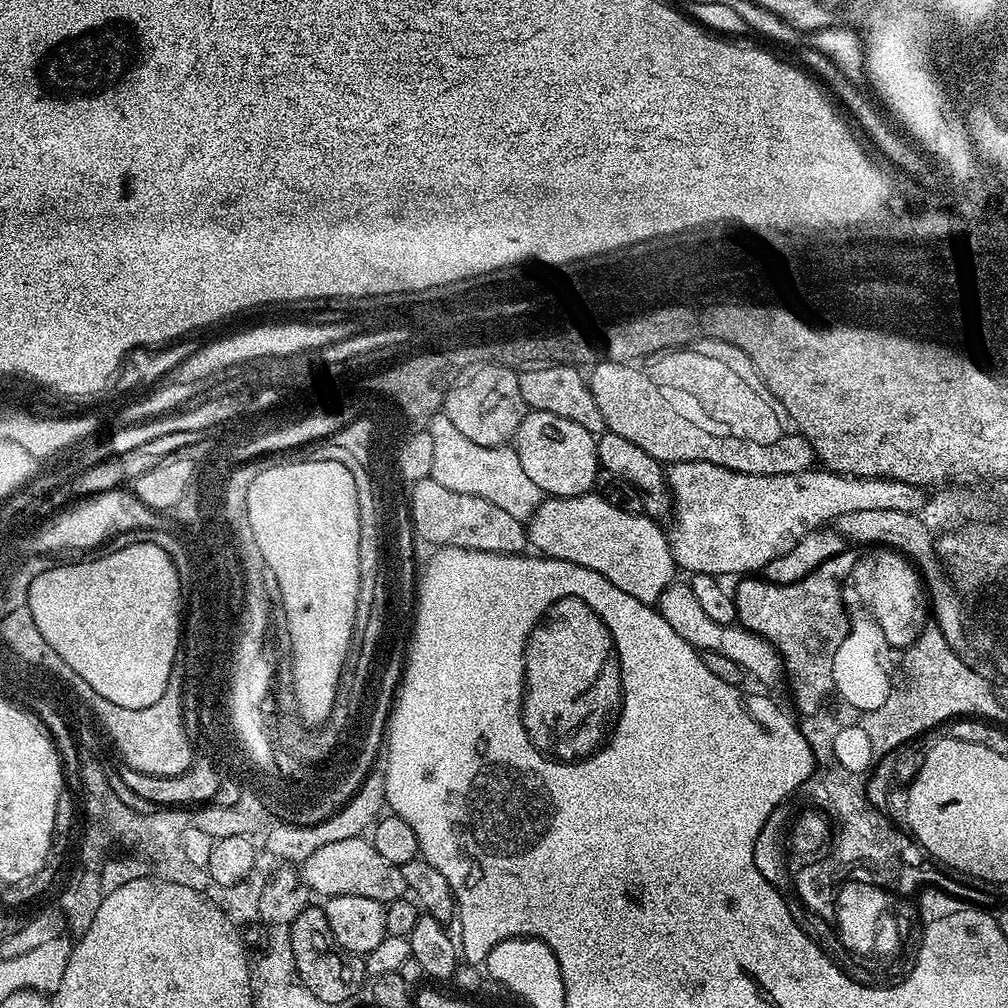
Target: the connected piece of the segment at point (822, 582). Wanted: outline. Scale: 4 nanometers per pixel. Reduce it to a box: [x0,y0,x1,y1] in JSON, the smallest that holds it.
[734,552,854,678]

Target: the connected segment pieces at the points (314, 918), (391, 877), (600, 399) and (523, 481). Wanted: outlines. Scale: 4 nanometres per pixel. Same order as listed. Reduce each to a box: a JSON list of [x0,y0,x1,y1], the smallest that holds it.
[[287,906,360,1006],[300,836,409,906],[587,350,814,475],[427,414,542,522]]

